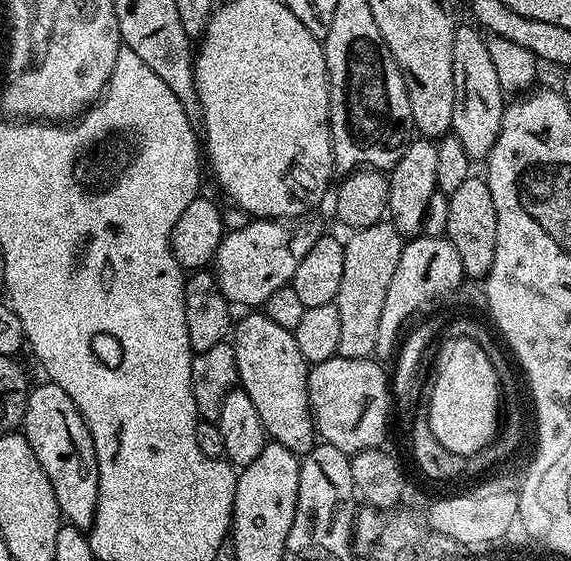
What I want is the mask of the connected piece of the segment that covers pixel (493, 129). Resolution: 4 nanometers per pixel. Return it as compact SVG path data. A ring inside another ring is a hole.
M460 24L453 41L454 103L452 134L457 136L471 159L485 157L500 133L505 92L489 55L486 38L472 24Z

